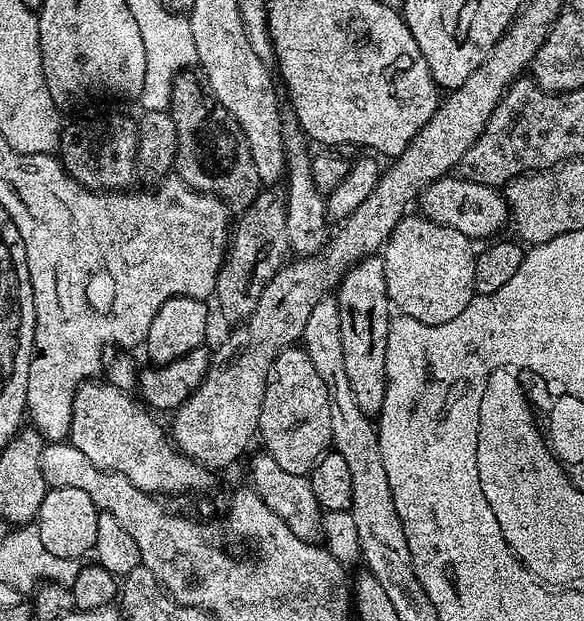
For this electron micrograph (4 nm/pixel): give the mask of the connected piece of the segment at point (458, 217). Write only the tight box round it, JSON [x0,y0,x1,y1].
[418,175,510,239]

